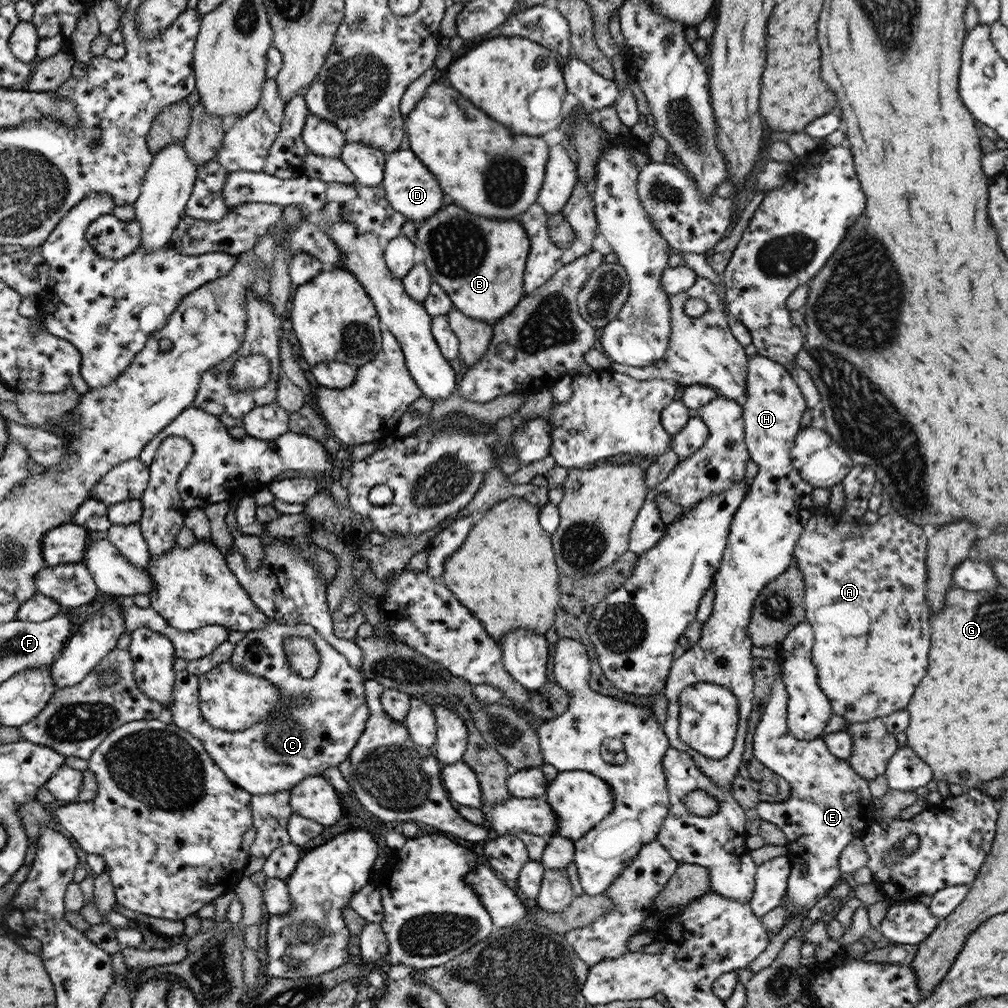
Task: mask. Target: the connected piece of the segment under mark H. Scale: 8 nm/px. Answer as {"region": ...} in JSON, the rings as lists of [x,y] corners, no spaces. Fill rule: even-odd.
{"region":[[[757,354],[748,358],[744,392],[745,443],[759,468],[758,473],[729,528],[728,542],[714,577],[715,599],[710,618],[703,624],[700,640],[673,660],[663,690],[668,701],[668,719],[663,730],[671,748],[686,754],[691,754],[692,748],[682,742],[678,734],[681,692],[698,682],[711,682],[727,688],[737,698],[739,721],[733,749],[721,759],[693,758],[714,786],[724,790],[731,790],[741,768],[749,716],[754,706],[753,657],[750,653],[753,642],[747,634],[752,607],[767,582],[780,576],[795,560],[798,539],[817,511],[812,500],[815,487],[798,474],[790,458],[790,449],[800,433],[800,420],[807,408],[800,388],[782,364]]]}

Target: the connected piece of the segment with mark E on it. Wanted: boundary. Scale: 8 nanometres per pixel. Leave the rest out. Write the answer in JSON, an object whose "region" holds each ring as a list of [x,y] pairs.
{"region":[[[783,672],[775,678],[771,697],[763,710],[760,722],[753,734],[753,753],[758,762],[767,769],[778,773],[791,786],[790,796],[784,801],[774,804],[759,803],[757,813],[762,821],[775,824],[787,838],[787,858],[790,860],[790,875],[788,878],[787,894],[780,901],[778,907],[760,918],[768,934],[772,938],[778,934],[787,922],[794,919],[798,914],[808,911],[836,887],[836,882],[841,879],[840,856],[842,850],[847,848],[854,838],[862,838],[867,828],[876,822],[878,810],[874,805],[873,796],[869,789],[869,782],[855,773],[848,761],[832,754],[823,737],[803,741],[789,733],[787,727],[787,702],[788,693],[783,683]]]}

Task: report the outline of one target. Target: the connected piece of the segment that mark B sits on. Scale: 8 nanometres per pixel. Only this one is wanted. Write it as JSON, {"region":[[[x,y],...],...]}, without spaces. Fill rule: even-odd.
{"region":[[[454,203],[442,205],[437,213],[417,225],[416,245],[424,252],[424,264],[431,274],[432,282],[438,283],[451,298],[454,308],[467,317],[488,321],[493,324],[508,314],[526,294],[524,292],[523,274],[530,250],[530,239],[515,219],[502,220],[484,218],[462,210]]]}

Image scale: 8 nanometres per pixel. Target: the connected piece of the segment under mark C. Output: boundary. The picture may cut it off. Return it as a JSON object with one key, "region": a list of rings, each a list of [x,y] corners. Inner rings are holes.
{"region":[[[268,619],[265,627],[247,632],[246,638],[235,644],[230,659],[241,666],[241,670],[268,678],[274,686],[281,687],[285,698],[299,700],[282,712],[270,713],[267,719],[249,729],[220,730],[204,720],[199,703],[198,676],[184,670],[176,672],[174,702],[167,707],[173,723],[201,739],[213,761],[234,783],[255,795],[291,791],[306,777],[322,775],[326,769],[337,767],[351,756],[369,720],[365,679],[341,651],[330,646],[321,631],[311,624],[289,625]],[[290,636],[308,638],[319,650],[320,666],[312,678],[302,678],[289,668],[283,648],[284,640]]]}

